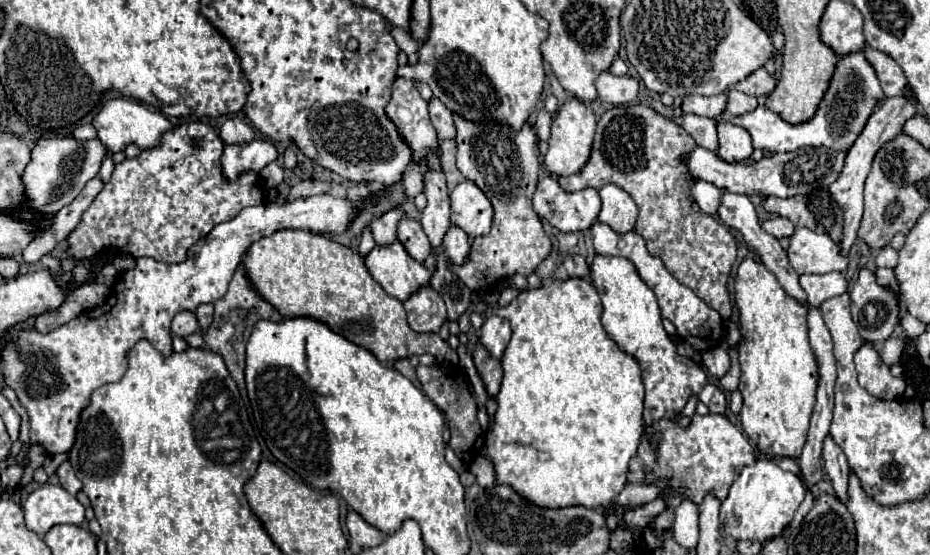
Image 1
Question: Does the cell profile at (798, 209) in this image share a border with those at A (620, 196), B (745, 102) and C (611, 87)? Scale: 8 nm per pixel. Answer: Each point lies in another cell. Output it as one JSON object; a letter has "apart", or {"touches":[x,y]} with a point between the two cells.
{"A":"apart","B":"apart","C":"apart"}

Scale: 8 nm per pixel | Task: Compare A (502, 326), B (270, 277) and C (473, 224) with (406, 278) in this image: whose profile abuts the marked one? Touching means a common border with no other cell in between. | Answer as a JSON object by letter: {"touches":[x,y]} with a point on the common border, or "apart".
{"A":"apart","B":{"touches":[378,282]},"C":"apart"}

